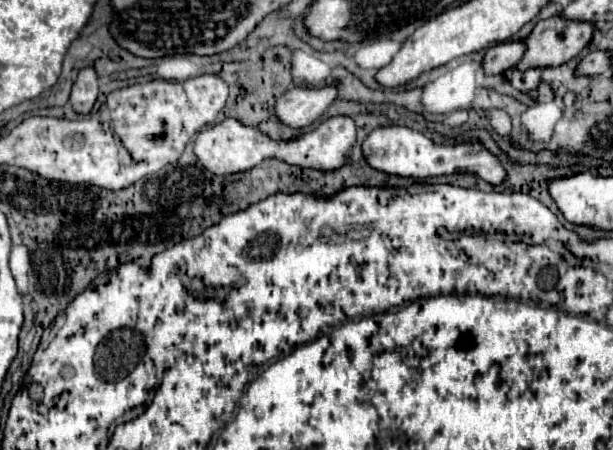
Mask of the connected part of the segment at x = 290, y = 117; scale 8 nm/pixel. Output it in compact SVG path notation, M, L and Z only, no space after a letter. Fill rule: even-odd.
M336 84L322 88L294 86L276 100L276 116L280 116L280 120L292 128L302 128L318 120L336 98Z

